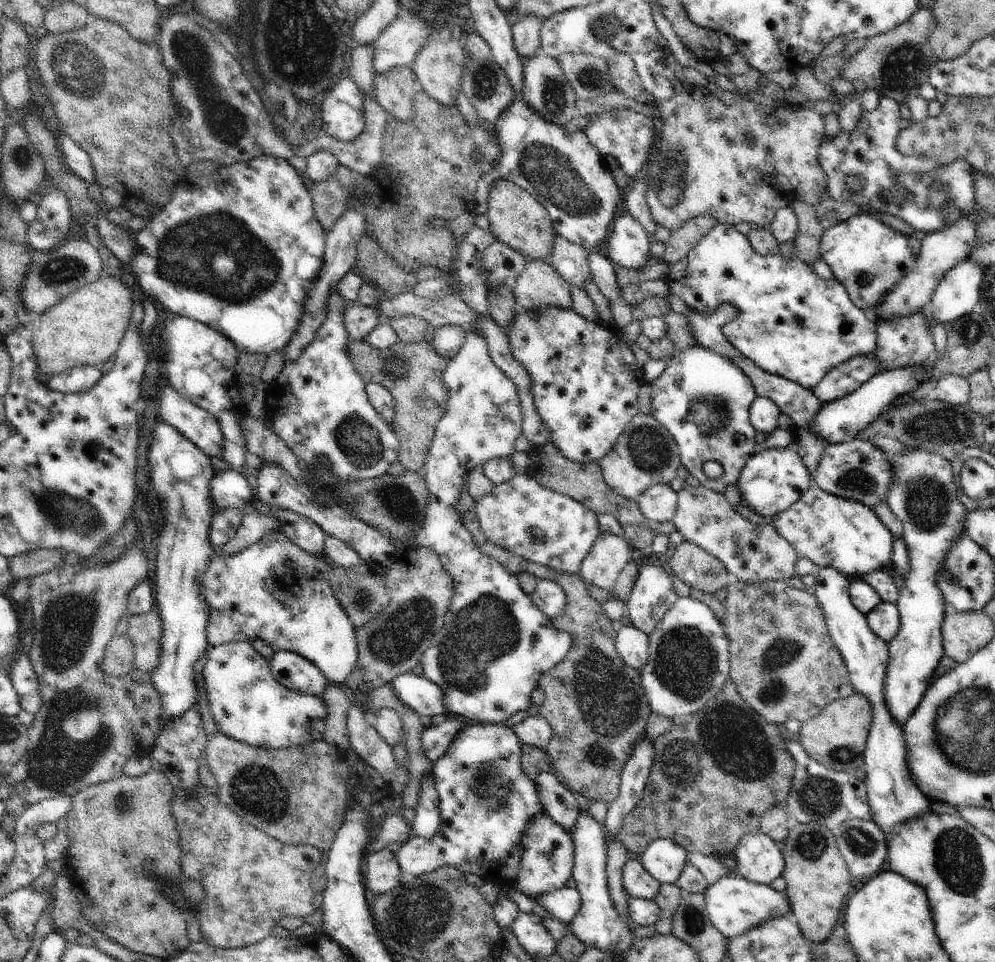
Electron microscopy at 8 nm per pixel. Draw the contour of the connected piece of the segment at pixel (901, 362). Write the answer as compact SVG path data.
M918 312L906 318L892 318L892 320L878 320L876 322L876 356L880 364L880 372L896 370L904 366L928 366L933 368L940 357L935 347L930 326L926 324L927 313Z

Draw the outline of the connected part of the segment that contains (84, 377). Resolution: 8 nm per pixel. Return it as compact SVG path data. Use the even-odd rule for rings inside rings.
M80 365L48 380L50 390L63 393L82 393L92 390L104 374L92 365Z

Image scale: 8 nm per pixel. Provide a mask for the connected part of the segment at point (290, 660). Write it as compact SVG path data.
M290 650L274 652L269 667L282 686L298 694L320 696L329 683L315 664Z

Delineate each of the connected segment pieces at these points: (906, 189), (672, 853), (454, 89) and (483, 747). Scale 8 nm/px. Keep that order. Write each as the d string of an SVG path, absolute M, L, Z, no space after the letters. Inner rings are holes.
M908 94L906 102L896 102L894 98L886 98L886 96L878 96L878 105L868 111L862 108L860 120L856 124L856 128L852 132L844 132L841 130L837 136L822 138L820 146L818 146L818 164L828 176L827 192L825 196L832 198L838 202L854 202L856 206L880 212L880 214L892 214L896 218L900 218L902 222L906 222L912 230L920 230L920 234L932 234L934 231L946 230L956 222L958 218L976 212L977 203L975 200L974 173L975 170L962 159L955 159L952 164L942 166L940 162L934 162L928 156L904 156L898 148L896 148L896 138L902 130L910 128L913 124L924 120L928 117L929 100L919 96L911 97ZM848 176L858 176L866 180L866 186L858 192L858 194L850 196L850 186L846 184Z
M658 839L652 842L646 852L639 856L644 868L658 882L674 884L684 866L688 863L688 852L670 839Z
M439 38L428 40L420 48L418 56L416 56L414 63L411 65L417 78L418 88L438 100L442 106L455 104L458 91L461 90L461 80L465 71L466 56L464 56L464 53L466 53L466 50L463 41L451 39L443 42Z
M468 723L460 731L441 756L433 764L434 785L438 792L442 824L438 832L428 838L412 836L404 844L394 848L394 858L402 870L400 882L428 874L441 866L459 868L465 874L476 874L486 883L507 885L513 883L520 872L522 860L522 834L534 816L540 816L544 809L538 800L536 784L522 770L520 739L511 727L503 724Z

